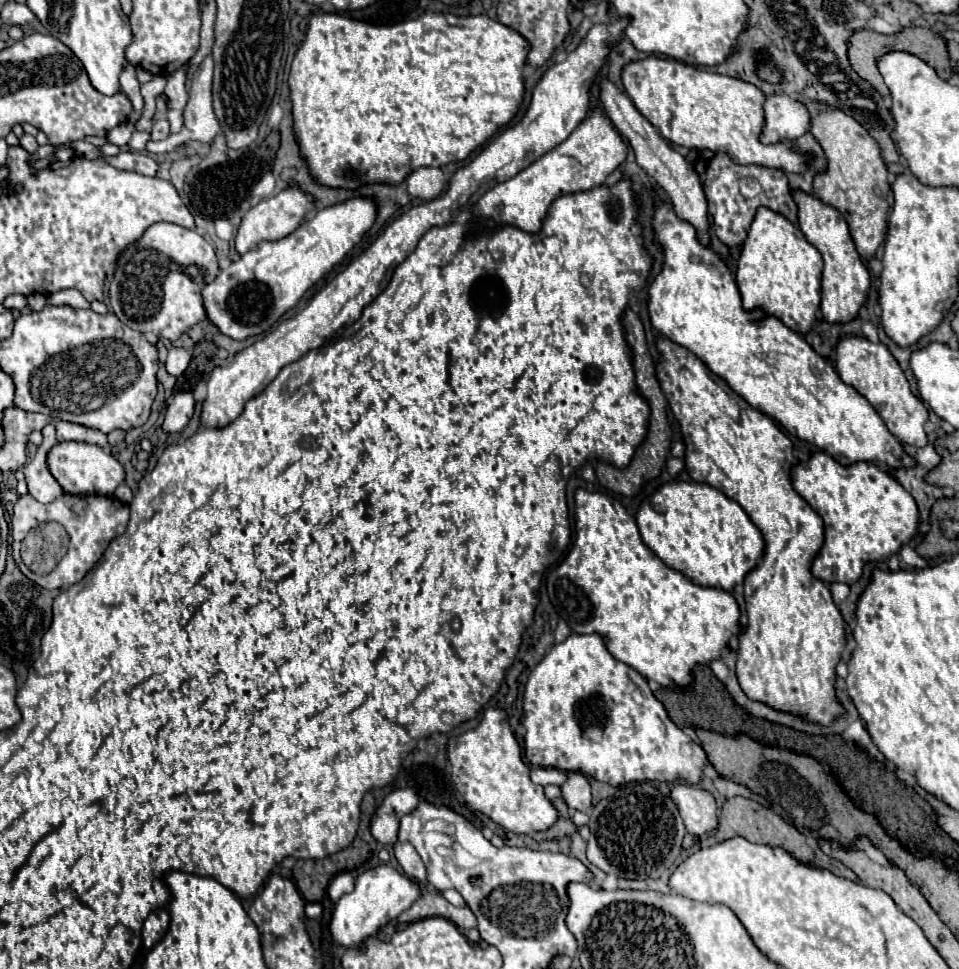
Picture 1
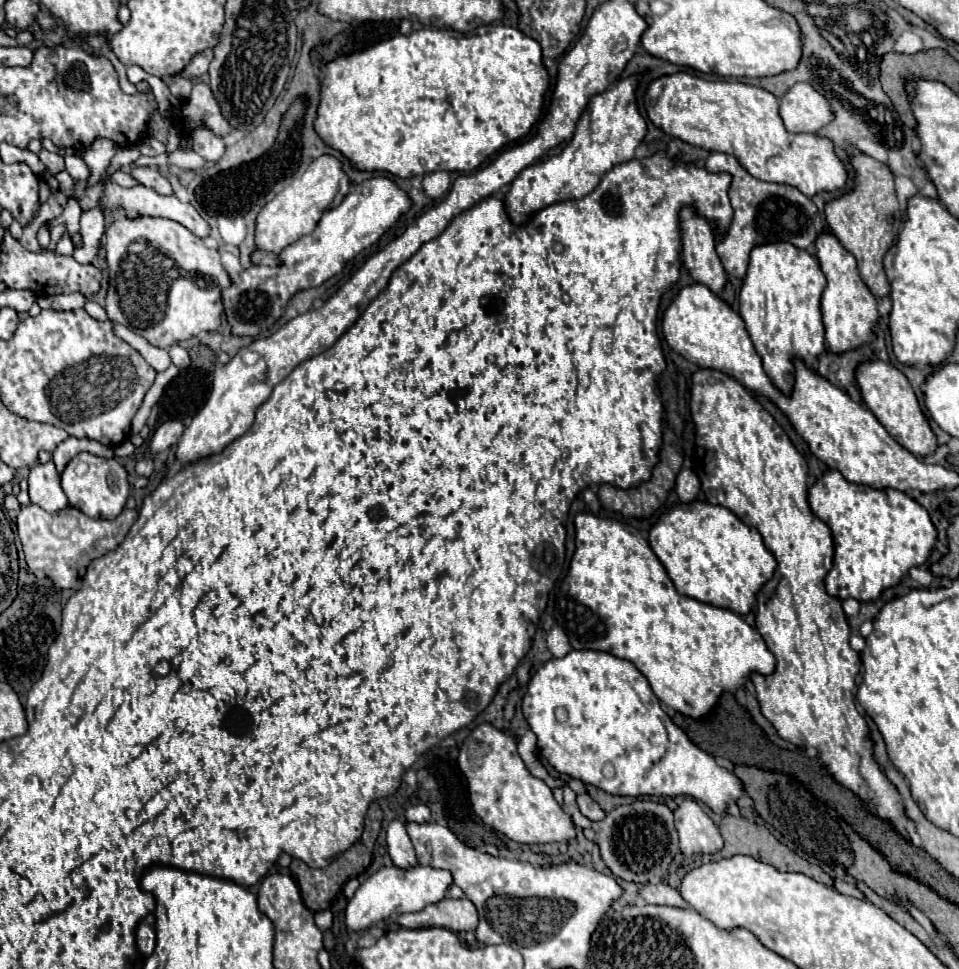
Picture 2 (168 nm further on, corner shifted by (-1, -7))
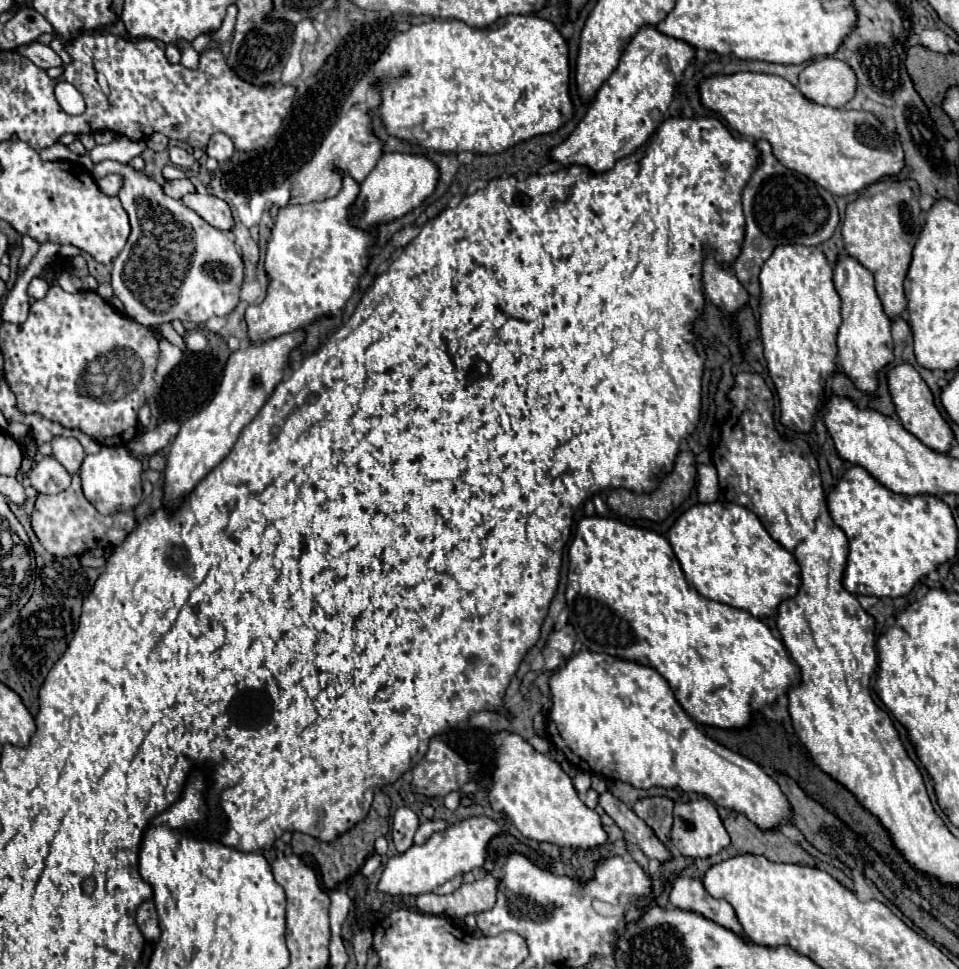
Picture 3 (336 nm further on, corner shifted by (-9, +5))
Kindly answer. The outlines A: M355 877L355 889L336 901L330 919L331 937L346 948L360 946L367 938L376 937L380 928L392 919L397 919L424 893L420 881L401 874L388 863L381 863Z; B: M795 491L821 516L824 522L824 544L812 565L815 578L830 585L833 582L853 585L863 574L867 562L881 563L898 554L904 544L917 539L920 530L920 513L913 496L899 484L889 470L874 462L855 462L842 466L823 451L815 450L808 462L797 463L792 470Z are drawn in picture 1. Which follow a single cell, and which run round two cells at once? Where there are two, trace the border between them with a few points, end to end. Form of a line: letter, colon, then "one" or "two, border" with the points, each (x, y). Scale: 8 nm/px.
A: one
B: one

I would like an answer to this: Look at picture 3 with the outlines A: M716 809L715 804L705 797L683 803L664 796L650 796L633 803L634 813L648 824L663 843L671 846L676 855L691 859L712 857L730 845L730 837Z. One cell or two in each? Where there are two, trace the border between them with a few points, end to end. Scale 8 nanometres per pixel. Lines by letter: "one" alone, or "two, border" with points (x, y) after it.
A: two, border (675, 802), (668, 835), (668, 841), (671, 845)

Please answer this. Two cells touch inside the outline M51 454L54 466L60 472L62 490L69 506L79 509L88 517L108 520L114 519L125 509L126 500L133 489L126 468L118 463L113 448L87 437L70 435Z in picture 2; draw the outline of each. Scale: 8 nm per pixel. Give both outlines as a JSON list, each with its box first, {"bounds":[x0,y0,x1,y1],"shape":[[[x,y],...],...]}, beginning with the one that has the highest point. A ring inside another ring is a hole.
[{"bounds":[51,435,115,471],"shape":[[[70,435],[65,441],[61,441],[51,453],[57,471],[63,471],[71,459],[81,451],[93,453],[98,457],[104,457],[104,459],[115,458],[113,448],[106,447],[93,439],[87,439],[87,437],[79,438]]]},{"bounds":[60,451,133,520],"shape":[[[81,451],[71,459],[60,472],[60,480],[69,506],[98,519],[111,520],[120,515],[133,491],[126,468],[116,458],[104,459],[86,451]]]}]

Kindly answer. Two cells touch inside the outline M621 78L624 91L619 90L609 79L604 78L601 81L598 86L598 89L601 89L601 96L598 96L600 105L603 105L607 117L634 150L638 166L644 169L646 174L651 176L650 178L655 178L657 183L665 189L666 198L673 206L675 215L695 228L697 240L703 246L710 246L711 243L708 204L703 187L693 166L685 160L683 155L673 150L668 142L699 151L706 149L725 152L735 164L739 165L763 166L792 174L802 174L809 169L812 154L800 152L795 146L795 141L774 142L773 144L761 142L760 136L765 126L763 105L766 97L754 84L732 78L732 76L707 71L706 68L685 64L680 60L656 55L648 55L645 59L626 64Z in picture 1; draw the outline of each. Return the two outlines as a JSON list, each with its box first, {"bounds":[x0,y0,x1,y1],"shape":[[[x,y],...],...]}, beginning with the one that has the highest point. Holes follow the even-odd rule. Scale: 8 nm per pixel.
[{"bounds":[621,55,812,174],"shape":[[[656,55],[626,64],[621,78],[626,96],[659,135],[673,145],[725,152],[739,165],[763,166],[792,174],[809,169],[812,154],[800,152],[795,141],[761,142],[766,97],[754,84]]]},{"bounds":[598,78,711,246],"shape":[[[606,78],[601,81],[598,89],[601,89],[601,96],[598,96],[600,105],[603,105],[607,117],[634,150],[638,166],[644,169],[646,174],[651,176],[650,178],[655,178],[657,183],[665,189],[666,198],[673,206],[675,215],[695,228],[700,244],[710,246],[711,235],[707,199],[693,166],[685,160],[683,155],[673,150],[666,139],[659,135],[659,131],[637,110],[637,107],[624,91],[619,90],[615,84]]]}]

